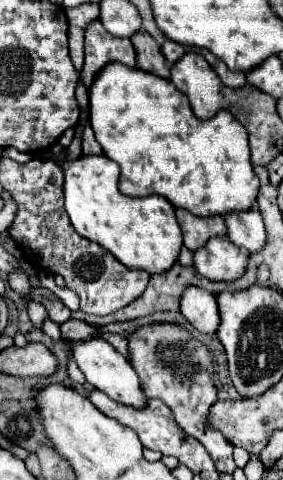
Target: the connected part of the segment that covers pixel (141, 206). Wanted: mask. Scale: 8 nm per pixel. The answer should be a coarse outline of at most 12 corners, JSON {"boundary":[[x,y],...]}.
{"boundary":[[108,156],[66,158],[76,232],[128,268],[168,270],[182,248],[164,196],[118,190]]}

